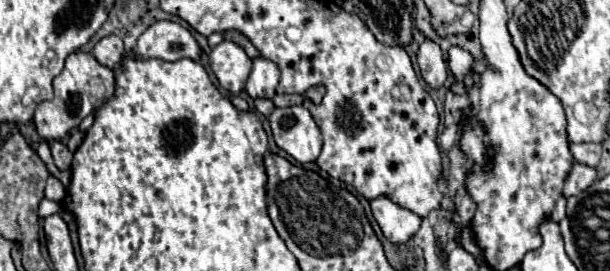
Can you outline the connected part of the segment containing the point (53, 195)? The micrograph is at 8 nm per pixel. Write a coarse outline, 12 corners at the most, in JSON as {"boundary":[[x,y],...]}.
{"boundary":[[48,177],[45,198],[62,202],[66,195],[63,184]]}

